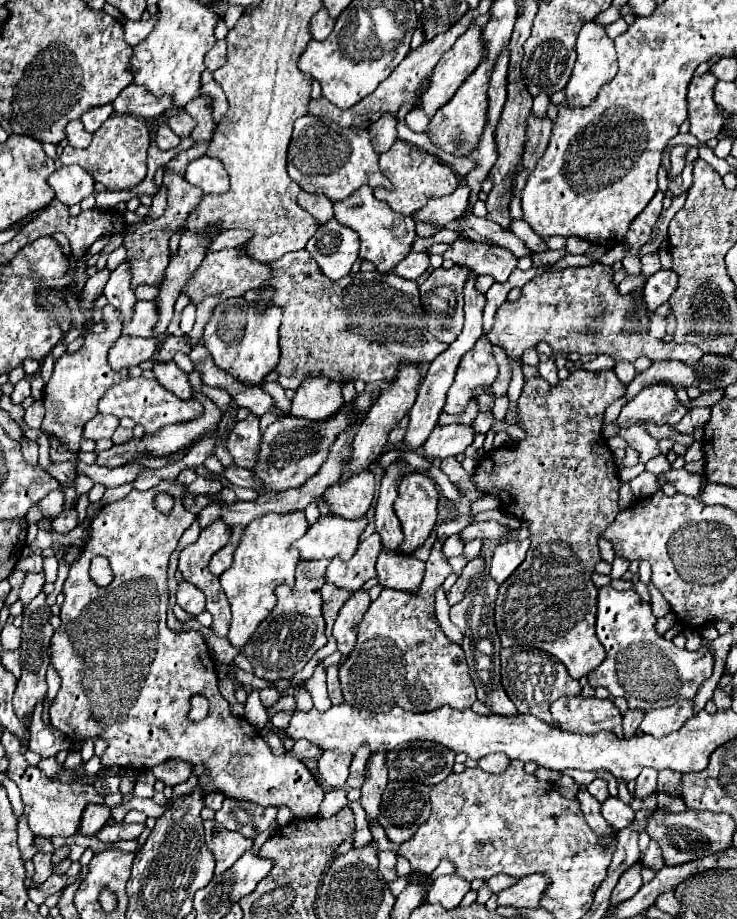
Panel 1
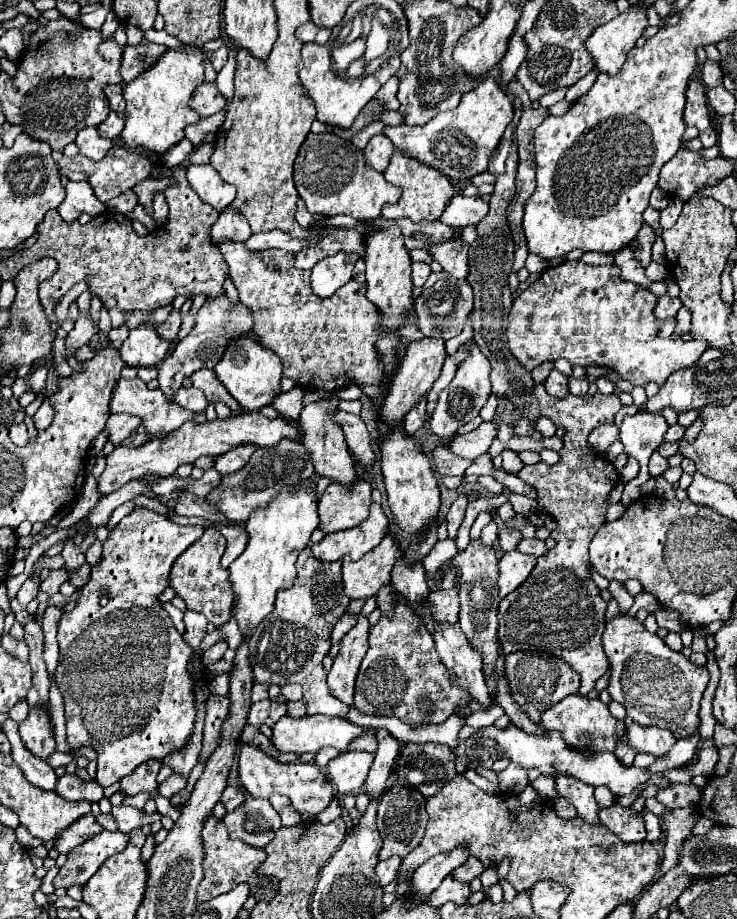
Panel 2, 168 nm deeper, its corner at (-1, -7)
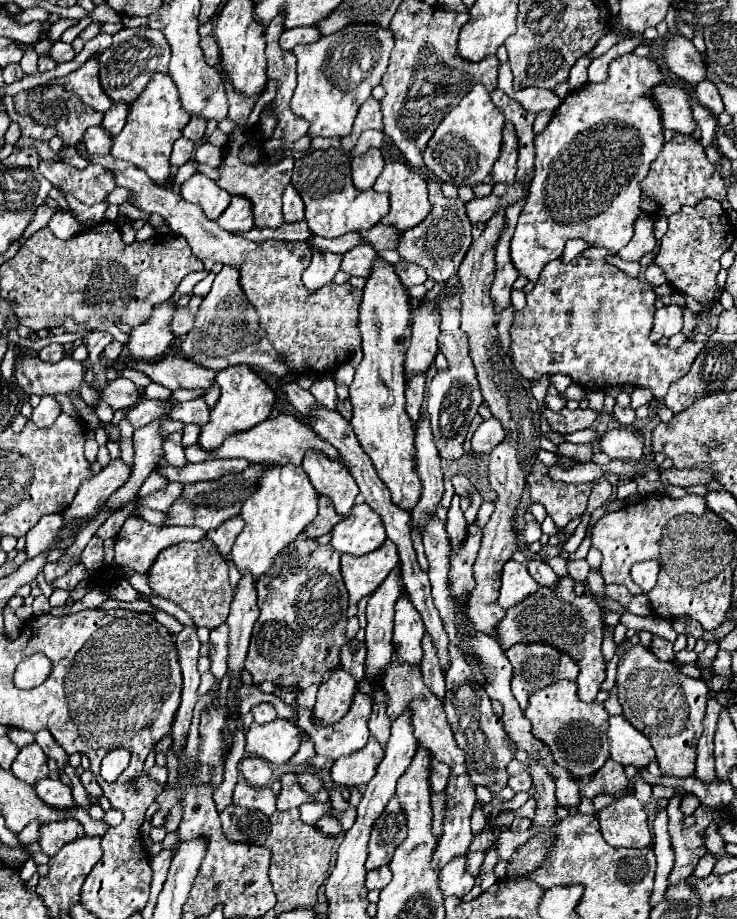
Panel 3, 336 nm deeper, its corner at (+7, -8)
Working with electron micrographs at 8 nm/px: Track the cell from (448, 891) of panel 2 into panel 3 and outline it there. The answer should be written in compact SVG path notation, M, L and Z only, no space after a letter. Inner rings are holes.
M458 856L450 864L446 864L446 868L440 870L438 884L440 884L440 890L442 890L444 898L466 896L474 886L474 878L466 872L466 858Z

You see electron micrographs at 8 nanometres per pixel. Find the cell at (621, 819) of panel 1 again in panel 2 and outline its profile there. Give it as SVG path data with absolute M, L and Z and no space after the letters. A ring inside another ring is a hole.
M618 803L600 811L600 823L606 825L614 835L618 835L624 843L640 843L646 839L644 819L638 811L630 807L622 807Z

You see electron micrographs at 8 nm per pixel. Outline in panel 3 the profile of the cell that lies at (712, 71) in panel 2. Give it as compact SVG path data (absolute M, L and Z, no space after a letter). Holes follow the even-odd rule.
M671 5L665 17L670 38L666 42L666 48L662 50L662 56L666 66L678 78L688 82L690 86L696 86L706 80L706 62L702 52L698 52L690 40L680 36L675 23L676 11L676 6Z

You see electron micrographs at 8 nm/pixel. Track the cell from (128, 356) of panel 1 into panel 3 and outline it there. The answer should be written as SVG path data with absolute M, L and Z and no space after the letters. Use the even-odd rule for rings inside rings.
M168 302L158 304L154 308L152 318L140 326L134 326L130 330L130 340L126 344L128 356L132 360L158 360L164 356L166 348L170 346L174 334L170 332L170 320L172 320L174 308Z

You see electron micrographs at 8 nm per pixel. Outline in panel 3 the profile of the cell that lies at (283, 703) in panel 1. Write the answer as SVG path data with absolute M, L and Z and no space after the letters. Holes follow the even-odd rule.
M300 534L294 544L290 544L282 556L278 556L268 576L262 576L262 580L256 582L256 590L260 618L254 624L250 650L246 656L246 670L252 674L254 684L268 680L274 686L290 688L308 688L312 684L320 686L324 674L340 662L340 648L348 642L344 638L348 620L348 592L340 574L340 554L330 546L318 546L306 534Z

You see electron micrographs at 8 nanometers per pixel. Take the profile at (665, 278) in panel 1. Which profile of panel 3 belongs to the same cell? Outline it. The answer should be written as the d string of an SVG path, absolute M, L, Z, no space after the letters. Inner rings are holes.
M662 306L656 310L652 332L670 338L680 330L682 330L682 310L678 306Z

